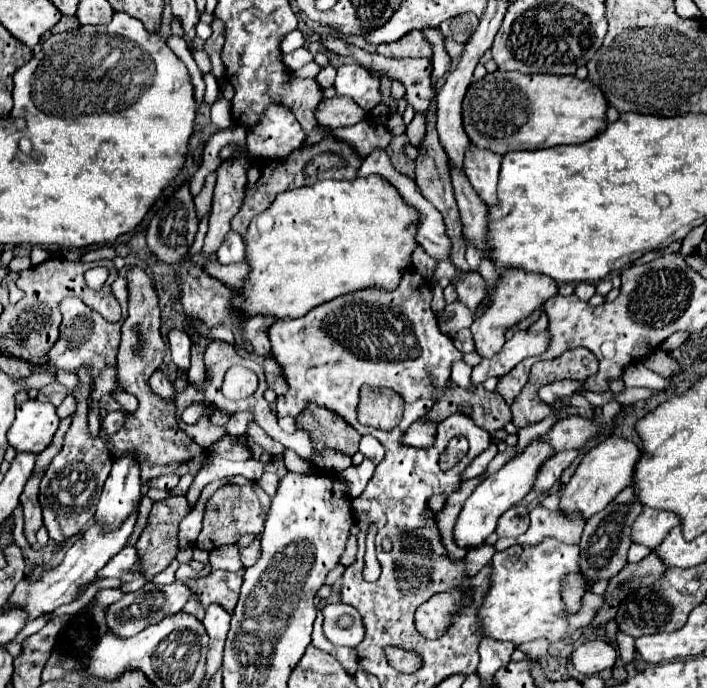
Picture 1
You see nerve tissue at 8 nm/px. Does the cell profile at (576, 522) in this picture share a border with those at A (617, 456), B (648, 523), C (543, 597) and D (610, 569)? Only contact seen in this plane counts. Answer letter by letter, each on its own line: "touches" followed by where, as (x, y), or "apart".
A: touches (573, 510)
B: apart
C: touches (538, 542)
D: touches (582, 530)

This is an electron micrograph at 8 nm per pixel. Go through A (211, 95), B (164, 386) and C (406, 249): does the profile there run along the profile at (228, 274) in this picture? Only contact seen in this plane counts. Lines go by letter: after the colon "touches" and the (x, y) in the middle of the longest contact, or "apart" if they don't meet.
A: apart
B: apart
C: touches (248, 274)

